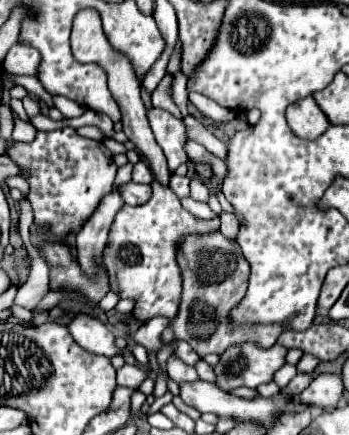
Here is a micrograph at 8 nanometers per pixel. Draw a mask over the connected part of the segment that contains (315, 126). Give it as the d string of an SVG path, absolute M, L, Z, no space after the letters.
M311 95L287 107L287 123L297 137L309 141L319 139L331 125L327 115L321 111L321 107L315 103Z

